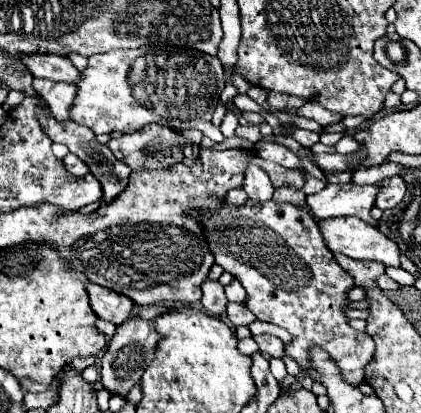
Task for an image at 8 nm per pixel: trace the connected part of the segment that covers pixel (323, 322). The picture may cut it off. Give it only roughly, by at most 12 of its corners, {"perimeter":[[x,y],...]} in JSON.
{"perimeter":[[273,201],[203,219],[247,309],[321,347],[351,385],[375,341],[311,215]]}

